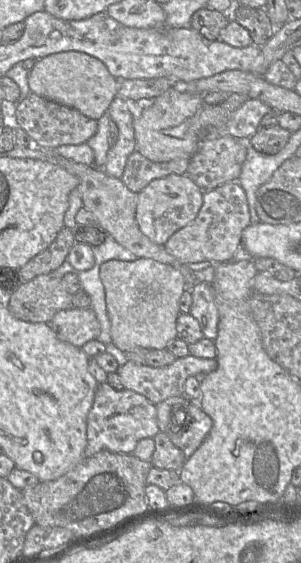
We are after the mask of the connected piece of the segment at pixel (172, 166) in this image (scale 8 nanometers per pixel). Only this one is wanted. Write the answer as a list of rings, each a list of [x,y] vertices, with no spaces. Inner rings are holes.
[[[134,151],[128,157],[120,179],[130,191],[138,194],[154,179],[171,174],[186,174],[190,160],[191,158],[177,158],[168,162],[153,162]]]

